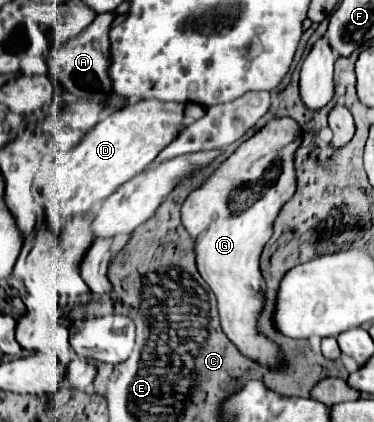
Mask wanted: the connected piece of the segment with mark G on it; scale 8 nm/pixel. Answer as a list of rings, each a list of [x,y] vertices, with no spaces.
[[[272,117],[250,139],[240,143],[182,205],[182,223],[194,239],[198,271],[218,299],[224,333],[242,355],[262,365],[274,365],[278,349],[256,333],[256,317],[264,303],[260,255],[272,237],[280,209],[296,191],[294,155],[302,137],[304,131],[292,117]]]

